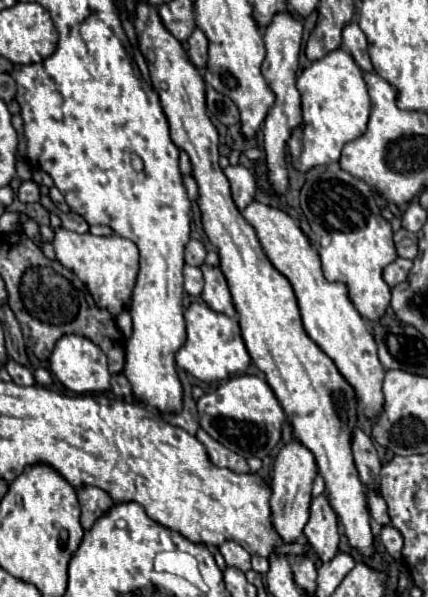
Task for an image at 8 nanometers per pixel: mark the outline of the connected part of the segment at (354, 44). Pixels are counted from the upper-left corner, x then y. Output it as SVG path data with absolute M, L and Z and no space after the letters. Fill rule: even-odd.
M351 21L343 27L341 48L353 55L353 59L357 61L357 65L363 71L371 71L373 65L371 65L371 59L367 55L367 37L355 21Z

